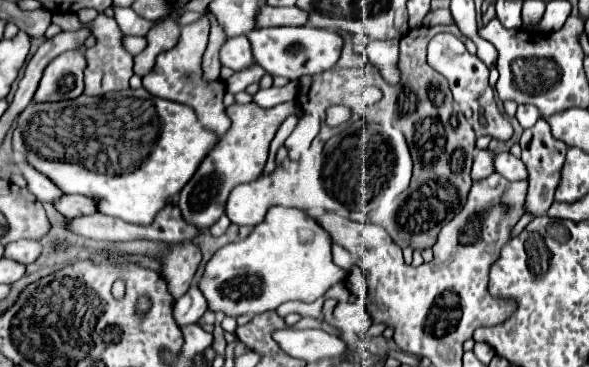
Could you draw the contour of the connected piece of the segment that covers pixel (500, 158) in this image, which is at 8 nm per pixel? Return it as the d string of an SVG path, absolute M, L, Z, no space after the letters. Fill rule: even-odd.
M499 152L495 156L495 170L507 180L527 180L527 166L521 158L511 156L509 152Z

